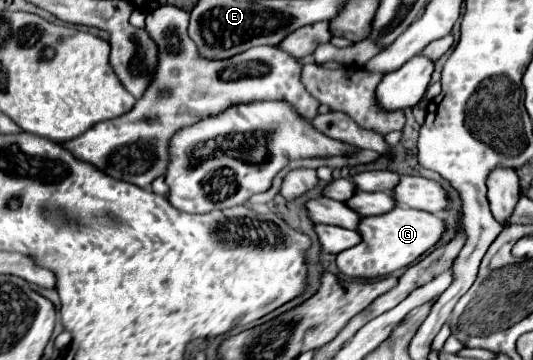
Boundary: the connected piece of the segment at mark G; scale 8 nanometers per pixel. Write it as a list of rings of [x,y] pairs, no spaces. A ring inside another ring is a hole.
[[[396,207],[390,213],[378,217],[364,217],[358,227],[362,243],[336,255],[336,265],[340,273],[356,279],[374,279],[390,275],[398,269],[412,265],[420,255],[432,249],[446,231],[446,221],[434,213],[418,209]]]

